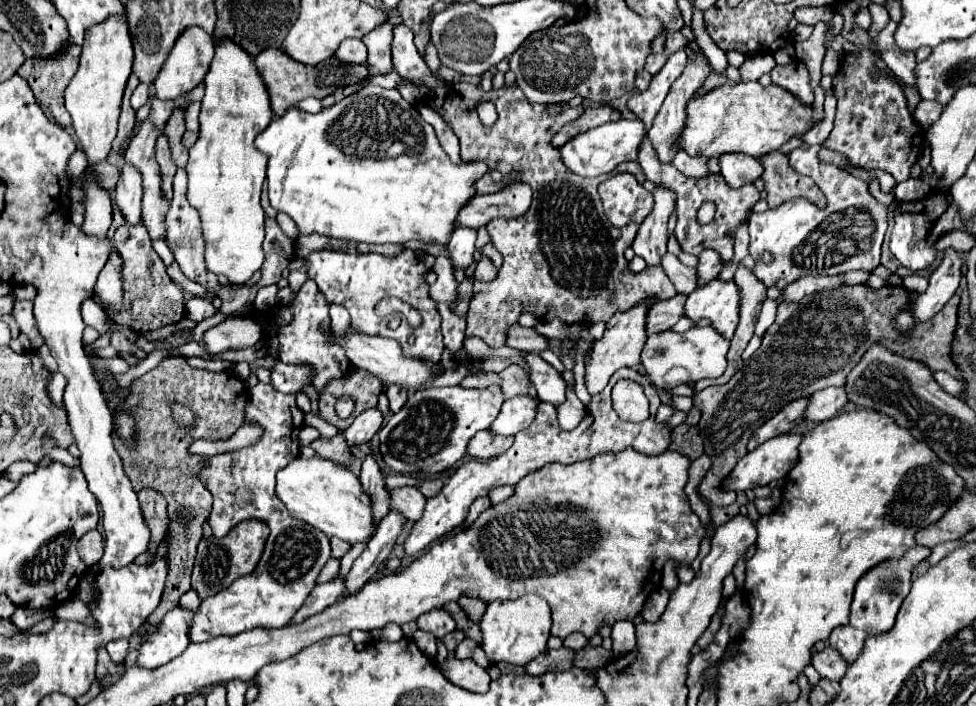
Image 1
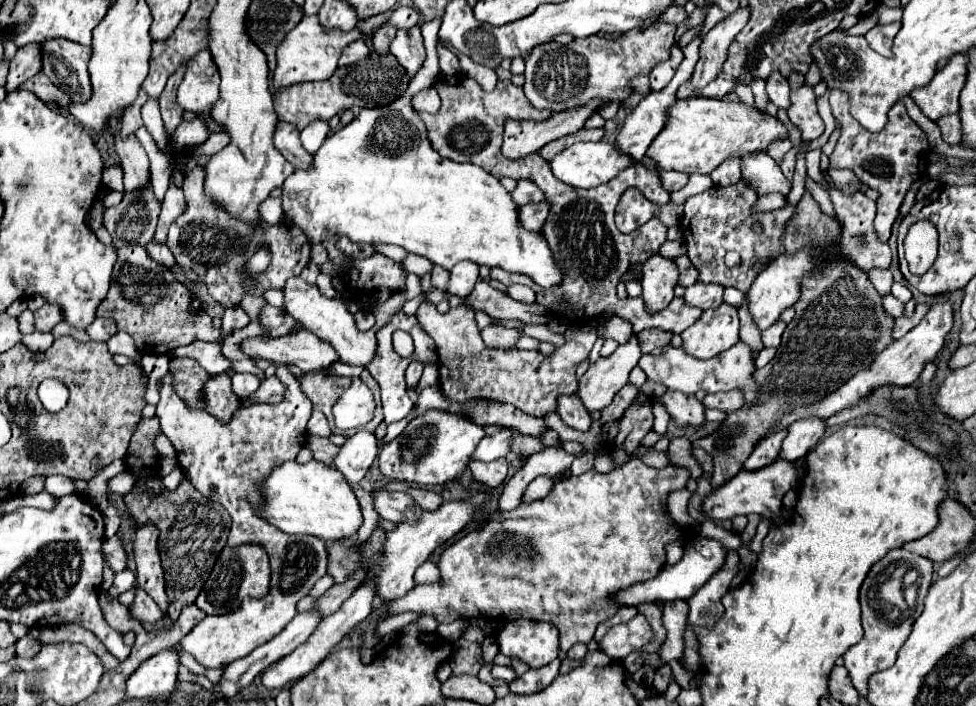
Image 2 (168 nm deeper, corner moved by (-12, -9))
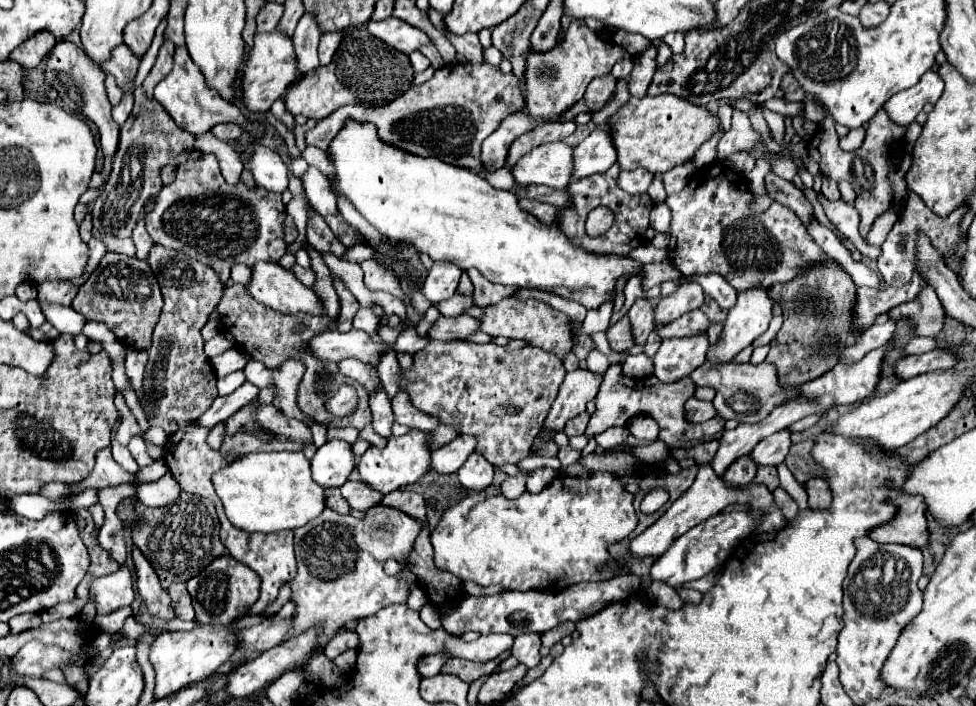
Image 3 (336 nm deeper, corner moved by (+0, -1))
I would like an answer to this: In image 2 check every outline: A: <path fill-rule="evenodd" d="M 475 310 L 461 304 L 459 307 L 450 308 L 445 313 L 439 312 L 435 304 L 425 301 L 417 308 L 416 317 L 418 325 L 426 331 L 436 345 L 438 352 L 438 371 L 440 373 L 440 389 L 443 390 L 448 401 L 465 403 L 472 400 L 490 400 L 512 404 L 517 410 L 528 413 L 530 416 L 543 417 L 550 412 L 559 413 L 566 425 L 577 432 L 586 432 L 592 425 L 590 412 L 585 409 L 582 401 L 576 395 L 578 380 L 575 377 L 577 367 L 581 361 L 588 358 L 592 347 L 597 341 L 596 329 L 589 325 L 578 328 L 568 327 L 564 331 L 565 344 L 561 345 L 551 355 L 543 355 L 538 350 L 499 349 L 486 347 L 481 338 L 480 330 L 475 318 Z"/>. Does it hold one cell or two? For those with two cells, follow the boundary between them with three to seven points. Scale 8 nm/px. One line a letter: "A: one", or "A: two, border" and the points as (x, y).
A: two, border (575, 393), (563, 393), (555, 401), (556, 411)

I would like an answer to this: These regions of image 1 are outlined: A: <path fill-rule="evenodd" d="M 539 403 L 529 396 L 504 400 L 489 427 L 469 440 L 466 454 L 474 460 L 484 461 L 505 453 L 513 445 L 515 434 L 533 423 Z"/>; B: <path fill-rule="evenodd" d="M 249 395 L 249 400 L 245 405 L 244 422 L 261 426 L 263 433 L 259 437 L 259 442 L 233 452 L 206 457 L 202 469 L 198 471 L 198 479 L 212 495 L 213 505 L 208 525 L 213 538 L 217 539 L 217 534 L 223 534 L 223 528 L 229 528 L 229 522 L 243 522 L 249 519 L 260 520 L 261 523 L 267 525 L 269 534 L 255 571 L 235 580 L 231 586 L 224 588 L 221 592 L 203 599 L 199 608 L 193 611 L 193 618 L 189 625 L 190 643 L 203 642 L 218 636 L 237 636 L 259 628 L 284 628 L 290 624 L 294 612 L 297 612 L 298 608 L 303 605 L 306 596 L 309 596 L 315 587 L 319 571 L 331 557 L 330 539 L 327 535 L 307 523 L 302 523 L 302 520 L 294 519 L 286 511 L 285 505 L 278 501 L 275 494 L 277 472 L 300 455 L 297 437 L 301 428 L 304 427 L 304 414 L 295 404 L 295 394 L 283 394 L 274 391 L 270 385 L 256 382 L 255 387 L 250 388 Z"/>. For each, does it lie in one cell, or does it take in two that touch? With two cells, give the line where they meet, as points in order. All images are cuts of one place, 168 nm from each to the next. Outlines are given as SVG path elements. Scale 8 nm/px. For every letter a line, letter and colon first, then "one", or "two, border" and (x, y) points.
A: two, border (487, 429), (492, 435), (510, 435), (513, 437)
B: one

